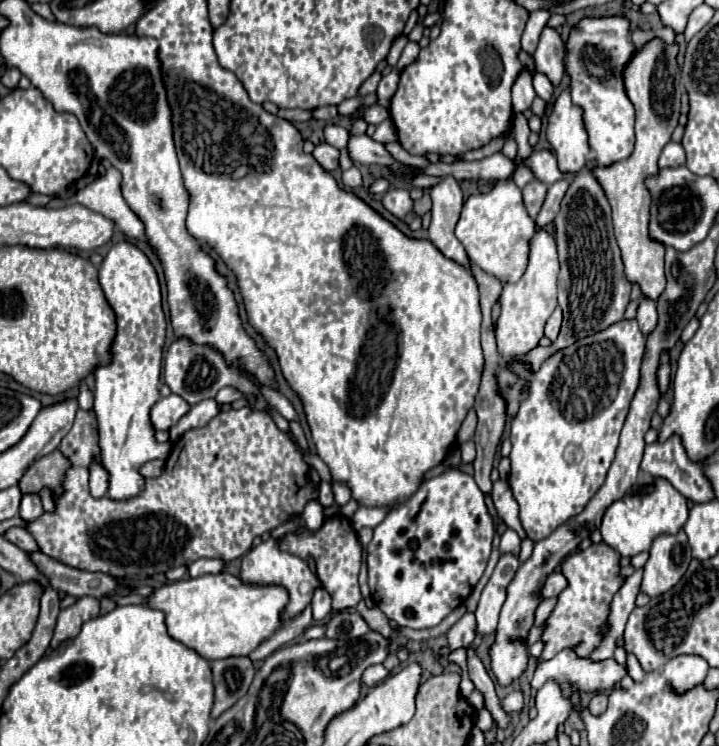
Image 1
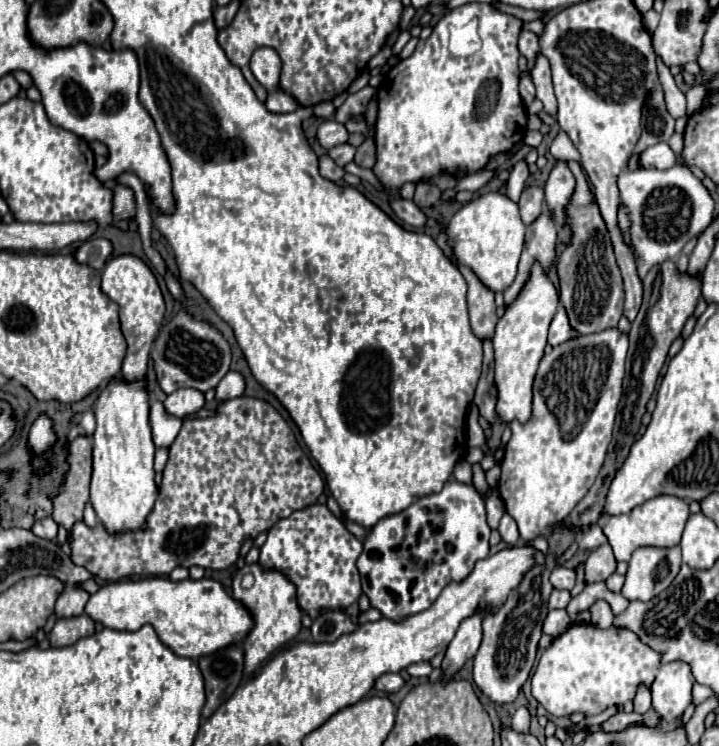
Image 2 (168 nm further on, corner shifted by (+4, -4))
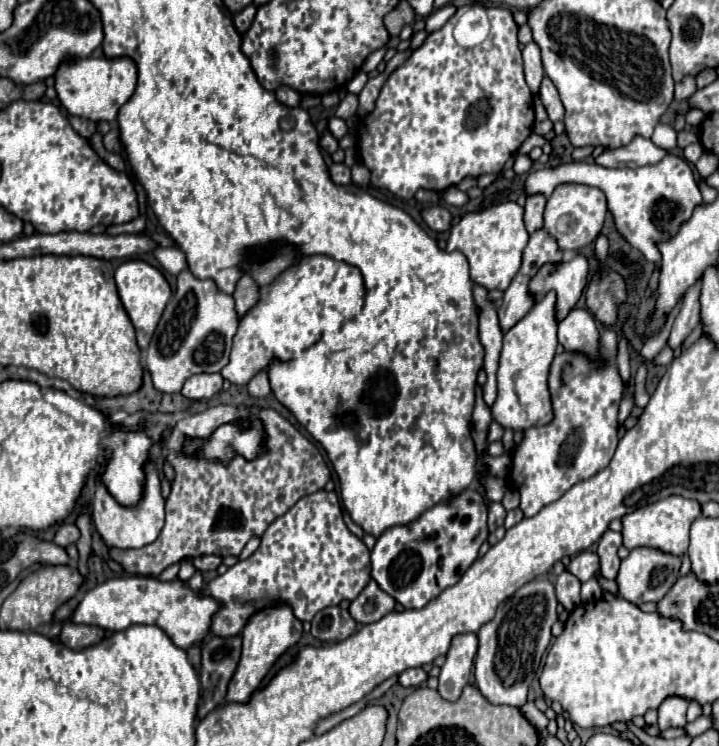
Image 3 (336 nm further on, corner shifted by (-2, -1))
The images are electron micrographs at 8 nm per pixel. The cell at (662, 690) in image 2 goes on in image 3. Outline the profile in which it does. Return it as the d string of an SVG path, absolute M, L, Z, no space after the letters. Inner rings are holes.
M677 696L667 698L661 706L659 706L659 730L667 730L667 728L681 728L687 724L685 720L685 712L687 712L689 702Z

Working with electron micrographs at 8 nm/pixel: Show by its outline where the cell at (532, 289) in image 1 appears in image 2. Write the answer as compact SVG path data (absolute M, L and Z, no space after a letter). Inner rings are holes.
M533 263L527 283L517 299L505 309L505 315L497 321L493 347L495 347L495 383L499 389L497 413L503 421L525 423L531 417L531 385L537 373L537 365L547 345L547 329L557 311L559 299L553 281L547 277L541 263Z

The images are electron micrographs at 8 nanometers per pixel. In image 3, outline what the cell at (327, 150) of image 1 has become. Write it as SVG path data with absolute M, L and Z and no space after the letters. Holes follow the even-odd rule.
M333 164L333 166L329 168L329 174L331 174L331 180L333 180L335 184L339 184L339 186L351 184L351 172L349 172L349 168L347 168L345 164Z

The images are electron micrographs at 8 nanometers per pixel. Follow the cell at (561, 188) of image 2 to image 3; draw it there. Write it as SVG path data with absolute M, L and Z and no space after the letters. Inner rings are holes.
M563 184L547 198L545 206L545 230L557 240L559 248L565 252L579 252L583 246L595 242L601 234L603 220L607 214L607 200L599 188Z

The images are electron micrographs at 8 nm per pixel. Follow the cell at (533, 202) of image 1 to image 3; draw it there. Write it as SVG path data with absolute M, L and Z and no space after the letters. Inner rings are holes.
M533 194L527 196L527 204L525 204L525 226L527 232L535 232L539 228L543 228L543 210L545 210L545 202L547 198L543 194Z

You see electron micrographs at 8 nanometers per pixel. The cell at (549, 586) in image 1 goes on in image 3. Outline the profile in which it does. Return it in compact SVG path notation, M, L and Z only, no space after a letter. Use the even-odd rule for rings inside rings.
M579 552L571 558L567 570L575 574L581 582L587 582L589 578L595 578L599 574L599 556L595 552Z

